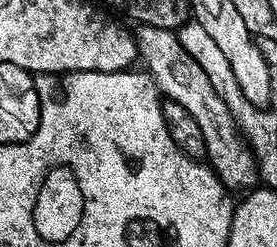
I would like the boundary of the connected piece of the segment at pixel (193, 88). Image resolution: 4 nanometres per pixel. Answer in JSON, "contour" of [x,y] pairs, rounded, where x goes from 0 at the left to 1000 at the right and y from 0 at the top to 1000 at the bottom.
{"contour":[[[498,101],[491,117],[505,263],[606,409],[661,421],[661,437],[675,437],[675,453],[690,453],[690,474],[718,498],[740,571],[751,668],[765,672],[798,741],[841,777],[884,777],[924,757],[935,737],[931,636],[859,522],[856,490],[823,445],[812,405],[798,401],[791,377],[762,348],[747,296],[664,202],[628,126],[516,101]]]}

